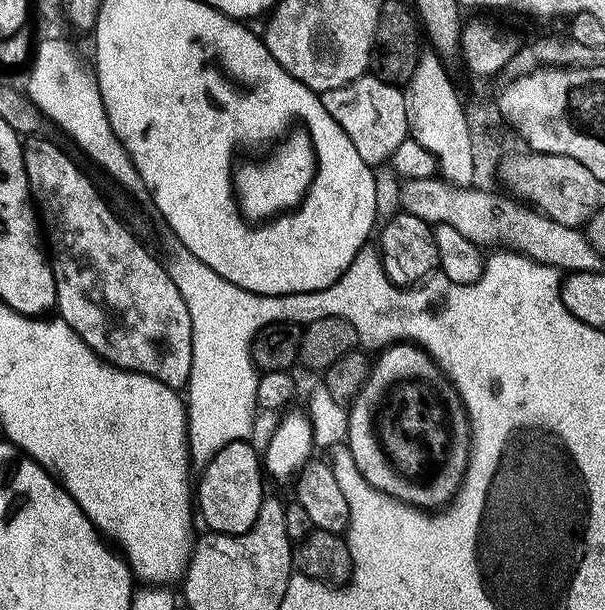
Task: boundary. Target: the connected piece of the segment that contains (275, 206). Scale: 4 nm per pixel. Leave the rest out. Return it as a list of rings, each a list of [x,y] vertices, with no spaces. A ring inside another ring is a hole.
[[[304,131],[290,132],[284,139],[276,142],[275,148],[277,150],[270,157],[265,157],[262,161],[249,161],[246,165],[238,164],[235,169],[237,203],[241,207],[241,212],[253,223],[264,223],[296,209],[301,200],[305,198],[305,192],[308,191],[310,183],[313,182],[313,173],[317,170],[313,140],[309,138],[308,133]]]

